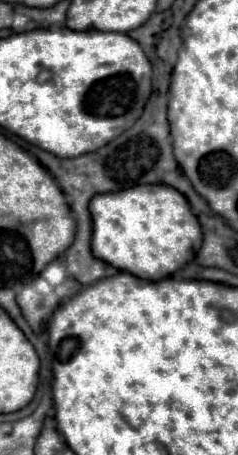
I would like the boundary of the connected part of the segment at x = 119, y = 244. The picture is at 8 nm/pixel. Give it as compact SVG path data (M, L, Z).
M137 185L115 193L95 195L89 203L93 217L93 255L121 271L141 275L141 279L165 279L185 263L189 263L201 247L203 235L197 217L191 213L191 207L183 193L169 185Z

